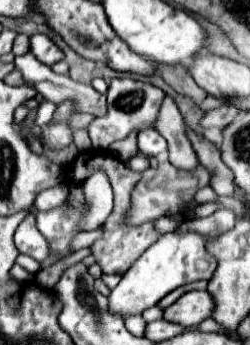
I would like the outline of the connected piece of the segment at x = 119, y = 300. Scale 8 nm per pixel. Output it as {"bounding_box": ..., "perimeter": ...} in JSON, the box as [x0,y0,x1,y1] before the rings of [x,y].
{"bounding_box":[110,232,216,316],"perimeter":[[[184,232],[184,234],[164,234],[160,236],[136,262],[134,266],[122,276],[120,284],[110,294],[110,310],[128,316],[128,314],[142,314],[146,308],[156,306],[170,290],[184,286],[196,280],[210,280],[216,270],[216,258],[206,250],[206,242],[210,236],[198,232]]]}

